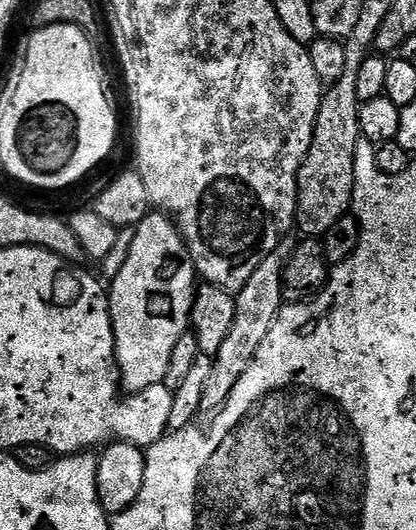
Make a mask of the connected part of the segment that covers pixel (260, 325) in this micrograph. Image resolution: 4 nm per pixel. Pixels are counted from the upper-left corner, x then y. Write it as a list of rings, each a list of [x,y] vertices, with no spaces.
[[[291,237],[281,240],[277,249],[273,249],[273,253],[269,253],[269,257],[265,257],[265,261],[257,265],[257,269],[253,269],[249,281],[245,281],[245,285],[235,295],[233,327],[229,329],[225,341],[221,341],[221,347],[210,360],[211,368],[201,397],[200,416],[213,417],[223,408],[225,401],[229,399],[229,393],[233,391],[233,385],[243,376],[257,349],[261,349],[261,341],[265,341],[269,329],[273,329],[279,310],[285,305],[283,270],[287,268],[289,257],[295,252],[295,244],[296,240]]]

